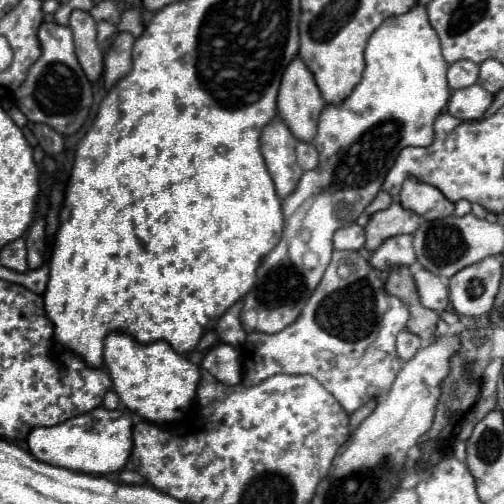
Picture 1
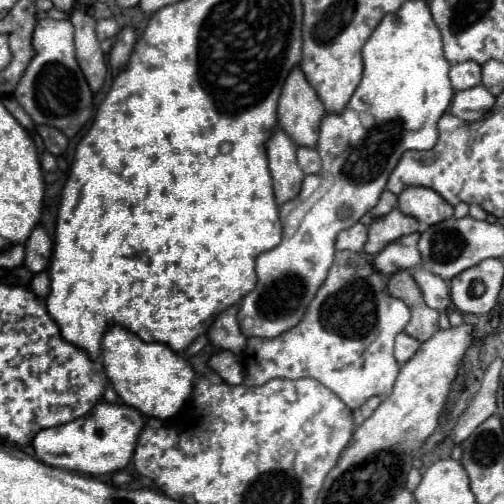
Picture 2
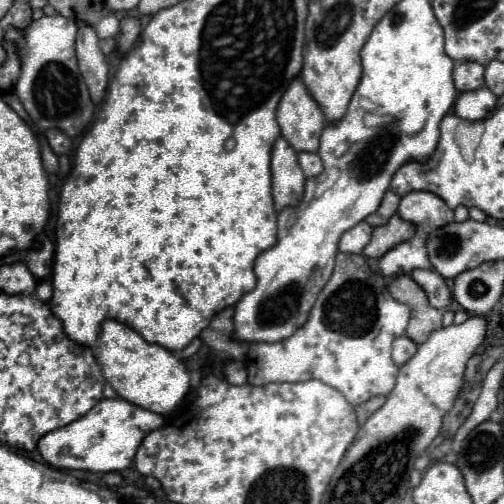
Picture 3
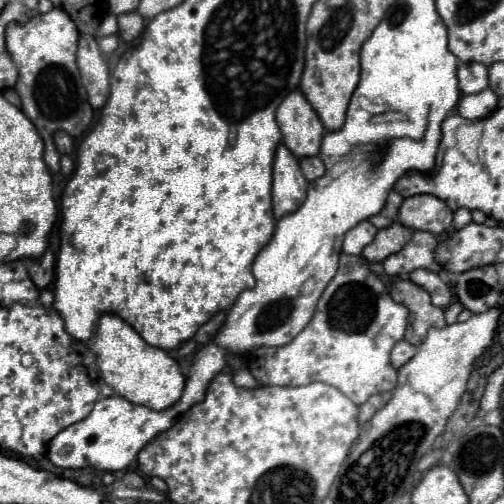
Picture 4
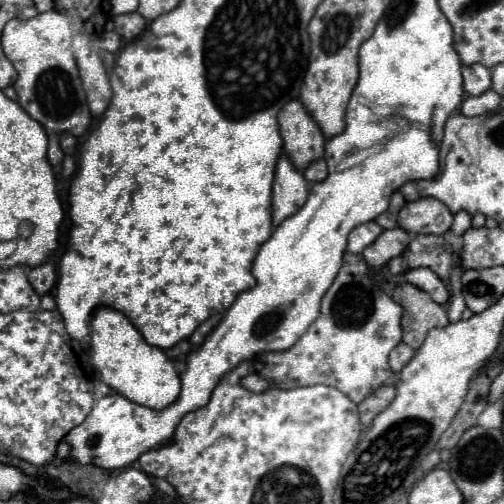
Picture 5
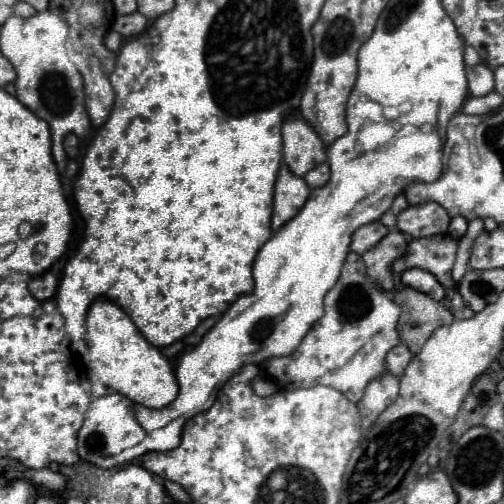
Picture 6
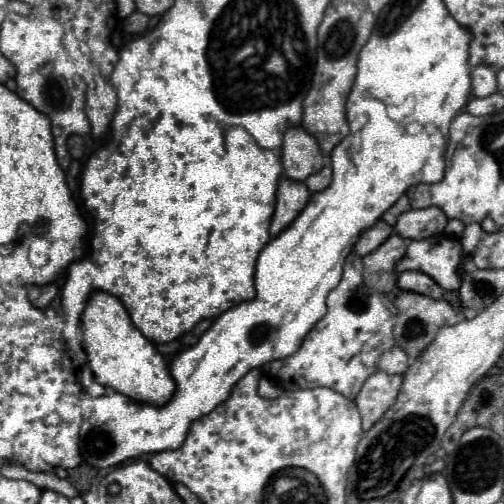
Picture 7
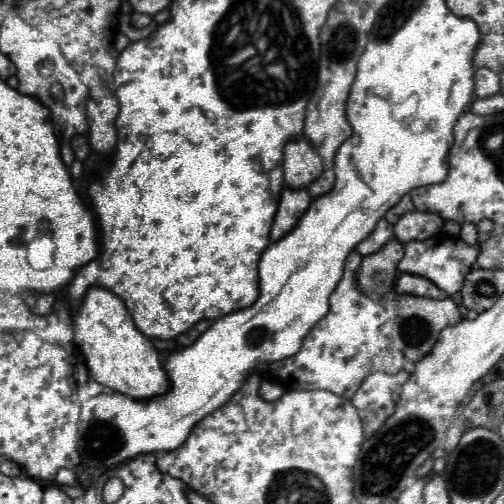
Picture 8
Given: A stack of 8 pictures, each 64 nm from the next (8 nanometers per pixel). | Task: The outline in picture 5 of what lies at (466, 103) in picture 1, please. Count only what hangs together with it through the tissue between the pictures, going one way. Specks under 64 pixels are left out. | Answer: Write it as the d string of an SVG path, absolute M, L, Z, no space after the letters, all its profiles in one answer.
M492 90L480 94L480 96L466 96L462 106L460 106L460 112L464 116L482 116L482 114L488 114L488 112L494 112L500 104L500 96Z

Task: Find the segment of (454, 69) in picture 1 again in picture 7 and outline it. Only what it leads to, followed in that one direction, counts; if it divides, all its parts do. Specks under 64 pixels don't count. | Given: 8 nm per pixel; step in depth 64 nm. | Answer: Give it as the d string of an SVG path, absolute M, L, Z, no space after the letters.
M480 64L472 70L472 92L478 98L484 98L496 92L496 72L490 66Z

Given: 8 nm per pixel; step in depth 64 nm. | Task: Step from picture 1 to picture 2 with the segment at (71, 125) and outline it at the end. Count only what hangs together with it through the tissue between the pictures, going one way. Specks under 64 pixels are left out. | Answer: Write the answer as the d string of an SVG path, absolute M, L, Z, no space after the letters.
M38 20L32 34L34 58L30 60L24 76L20 78L14 96L36 124L48 124L62 130L68 138L92 116L92 92L74 56L74 28L70 20Z

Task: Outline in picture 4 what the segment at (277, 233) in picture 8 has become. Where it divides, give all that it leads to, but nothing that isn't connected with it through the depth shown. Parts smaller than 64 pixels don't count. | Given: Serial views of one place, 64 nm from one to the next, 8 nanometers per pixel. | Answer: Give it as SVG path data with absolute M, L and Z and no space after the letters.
M280 144L274 160L274 184L272 184L272 206L274 218L280 220L288 212L296 212L304 202L308 180L304 178L298 160L292 152Z

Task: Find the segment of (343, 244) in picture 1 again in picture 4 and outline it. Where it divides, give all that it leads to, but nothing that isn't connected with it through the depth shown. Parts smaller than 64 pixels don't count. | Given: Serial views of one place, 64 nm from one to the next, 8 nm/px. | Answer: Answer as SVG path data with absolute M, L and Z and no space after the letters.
M366 220L366 222L360 222L356 228L352 228L352 230L346 234L346 240L344 240L342 250L344 250L346 254L356 254L356 256L362 254L364 246L368 246L368 244L374 240L376 232L378 232L378 228L372 226L368 220Z

